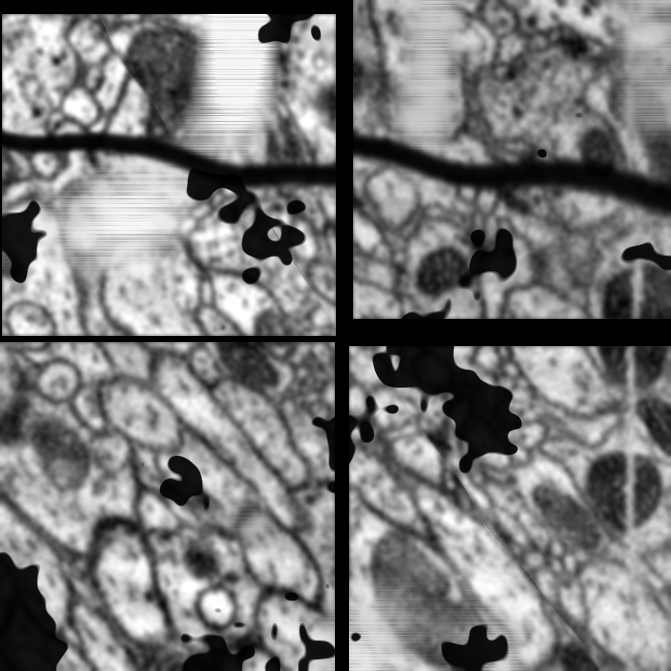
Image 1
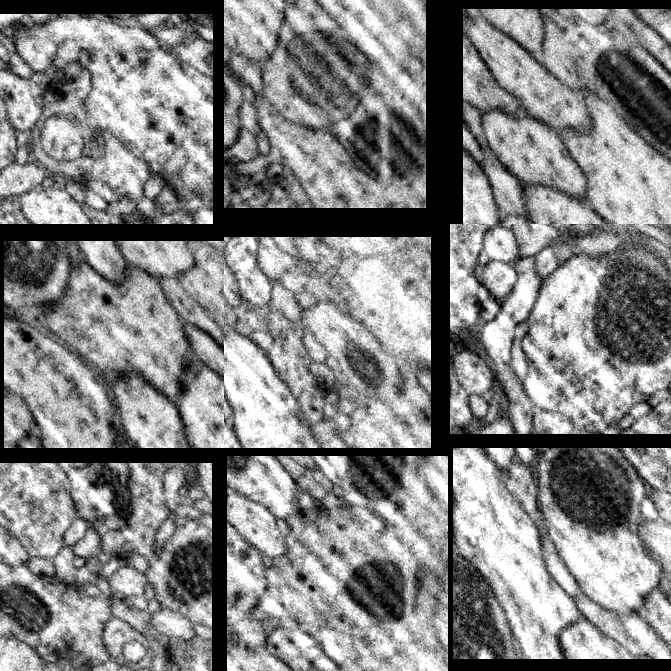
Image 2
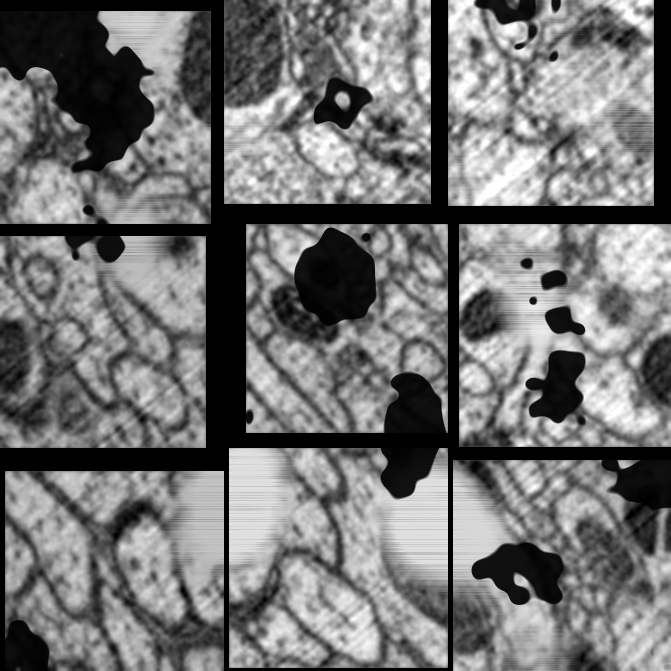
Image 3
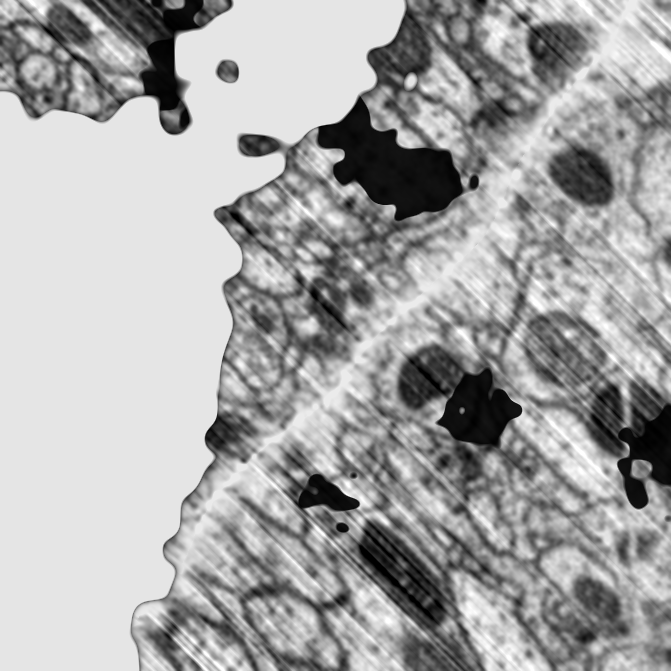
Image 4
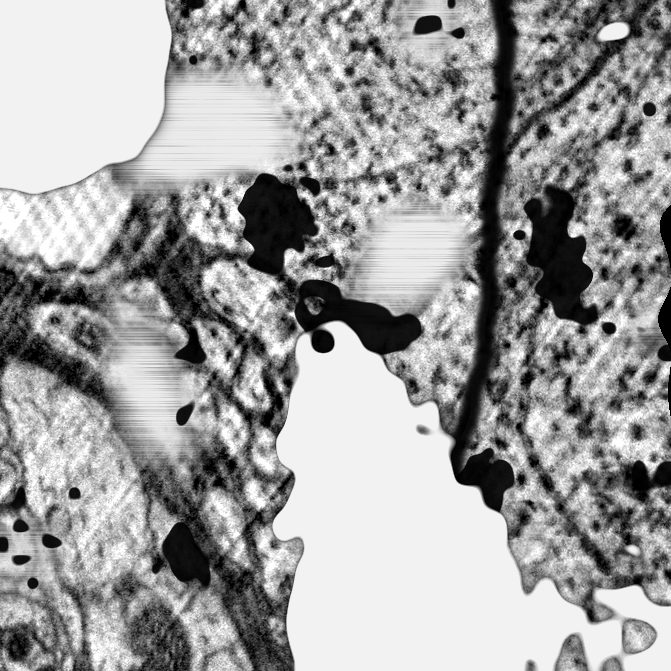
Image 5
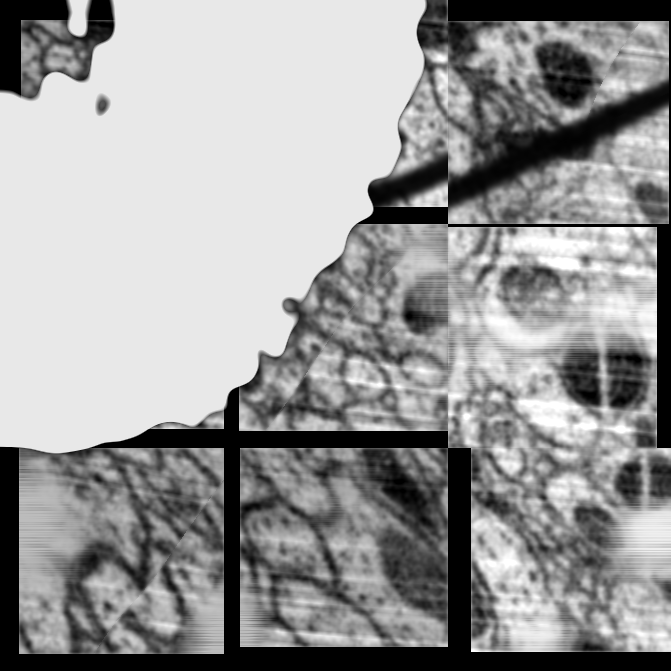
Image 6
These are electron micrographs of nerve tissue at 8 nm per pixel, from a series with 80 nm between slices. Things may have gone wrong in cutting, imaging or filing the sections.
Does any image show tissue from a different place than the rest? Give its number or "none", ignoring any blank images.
5

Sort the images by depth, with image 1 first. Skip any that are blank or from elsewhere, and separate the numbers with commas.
1, 3, 6, 4, 2

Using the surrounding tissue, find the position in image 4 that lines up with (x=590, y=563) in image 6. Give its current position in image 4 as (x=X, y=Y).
(x=579, y=625)

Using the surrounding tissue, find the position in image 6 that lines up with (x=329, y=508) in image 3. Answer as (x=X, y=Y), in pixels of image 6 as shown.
(x=308, y=514)

